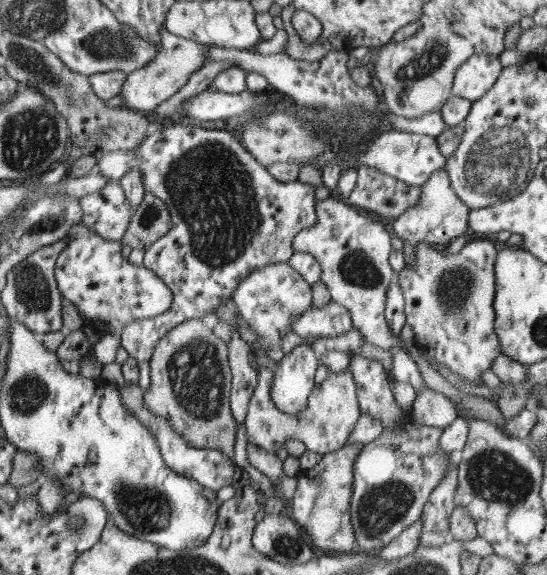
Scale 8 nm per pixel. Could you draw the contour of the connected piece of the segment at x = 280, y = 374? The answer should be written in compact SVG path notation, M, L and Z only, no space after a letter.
M301 343L289 351L274 369L274 404L283 412L299 414L307 408L316 383L319 357L311 344Z

